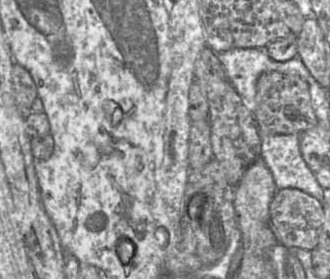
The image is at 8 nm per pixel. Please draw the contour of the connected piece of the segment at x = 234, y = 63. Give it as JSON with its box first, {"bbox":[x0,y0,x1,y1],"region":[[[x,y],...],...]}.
{"bbox":[216,48,312,112],"region":[[[233,48],[216,53],[227,80],[251,112],[256,107],[257,81],[264,72],[278,71],[297,75],[310,86],[307,79],[312,76],[299,57],[278,62],[267,54],[265,48]]]}

